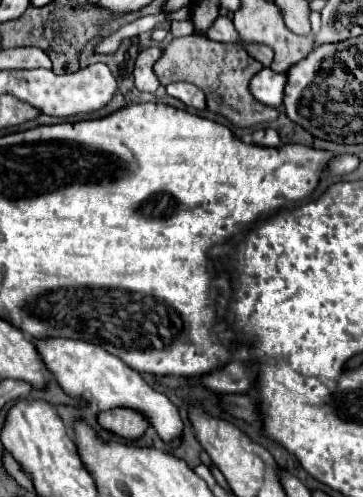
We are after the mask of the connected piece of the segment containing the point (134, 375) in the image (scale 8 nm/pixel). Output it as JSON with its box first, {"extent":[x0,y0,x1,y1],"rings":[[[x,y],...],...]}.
{"extent":[37,339,183,443],"rings":[[[73,339],[37,341],[37,349],[47,369],[53,373],[53,377],[69,397],[95,401],[99,411],[115,409],[117,405],[137,409],[143,417],[147,417],[149,425],[159,433],[159,437],[165,443],[173,443],[183,437],[183,421],[179,409],[163,393],[149,387],[143,381],[143,377],[135,369],[129,369],[119,357],[113,357],[111,353],[107,353],[97,345],[89,345],[85,341],[73,341]]]}

